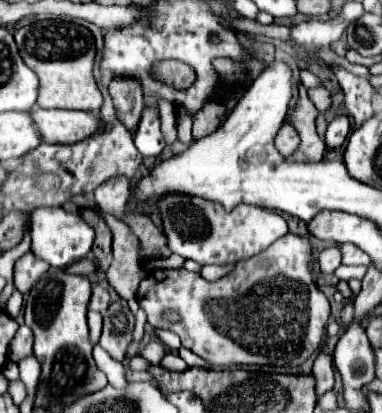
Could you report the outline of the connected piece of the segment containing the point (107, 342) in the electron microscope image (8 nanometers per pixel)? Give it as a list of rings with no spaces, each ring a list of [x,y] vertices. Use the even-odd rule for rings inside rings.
[[[114,301],[104,313],[100,347],[106,349],[116,361],[124,361],[128,345],[132,343],[132,331],[134,331],[132,311],[124,301]]]

